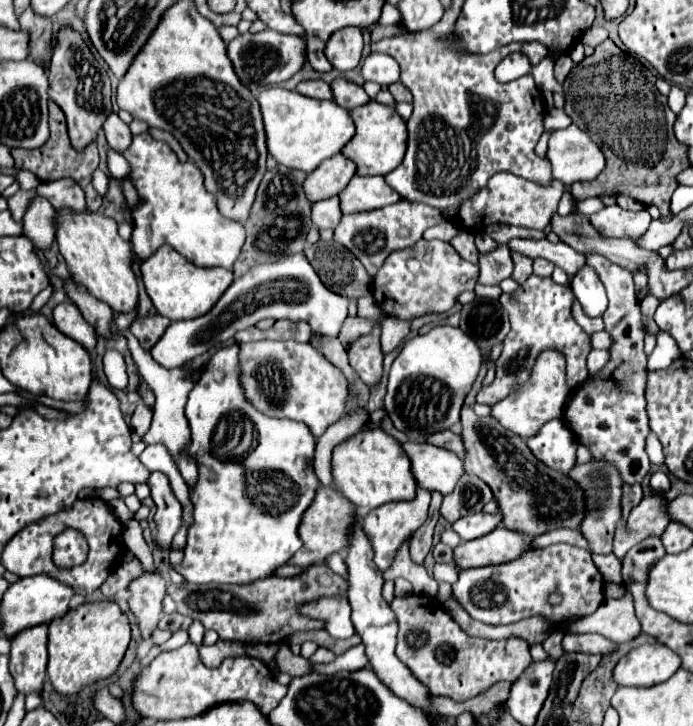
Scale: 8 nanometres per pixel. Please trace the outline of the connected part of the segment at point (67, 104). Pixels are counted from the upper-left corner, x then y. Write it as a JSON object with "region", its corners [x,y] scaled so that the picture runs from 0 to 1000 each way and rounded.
{"region":[[[89,41],[84,50],[84,61],[75,74],[75,88],[69,96],[72,124],[69,132],[92,152],[98,165],[98,182],[107,207],[118,209],[124,201],[139,196],[141,179],[150,171],[150,163],[162,157],[162,135],[159,135],[159,107],[156,91],[147,83],[139,83],[136,74],[118,58],[118,50],[107,41]]]}

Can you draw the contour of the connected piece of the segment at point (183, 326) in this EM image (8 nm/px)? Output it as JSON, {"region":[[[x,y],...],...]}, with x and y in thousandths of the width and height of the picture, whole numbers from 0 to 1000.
{"region":[[[433,347],[433,350],[413,353],[401,361],[384,361],[367,366],[352,380],[341,383],[300,433],[280,441],[248,444],[242,455],[234,460],[234,466],[225,471],[225,477],[219,477],[216,488],[237,507],[257,507],[280,496],[283,490],[300,485],[312,474],[329,471],[343,455],[361,452],[378,438],[395,438],[395,441],[413,438],[424,444],[436,441],[447,446],[453,457],[470,463],[488,463],[491,449],[502,435],[499,424],[502,424],[502,413],[494,410],[491,405],[476,402],[462,388],[459,377]]]}

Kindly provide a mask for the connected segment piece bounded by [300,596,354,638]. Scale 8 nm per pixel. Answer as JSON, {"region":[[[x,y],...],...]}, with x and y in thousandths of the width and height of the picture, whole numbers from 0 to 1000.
{"region":[[[496,821],[462,824],[453,832],[436,835],[433,840],[447,851],[470,854],[470,868],[479,879],[505,879],[511,873],[511,860],[505,854],[505,832]]]}

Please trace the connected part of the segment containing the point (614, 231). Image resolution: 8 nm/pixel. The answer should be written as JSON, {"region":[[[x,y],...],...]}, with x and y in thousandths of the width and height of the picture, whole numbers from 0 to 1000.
{"region":[[[874,284],[866,292],[851,298],[854,311],[860,311],[860,317],[869,325],[883,325],[883,328],[921,328],[924,322],[929,322],[938,311],[938,295],[932,289],[926,292],[906,292],[898,289],[895,284]]]}

